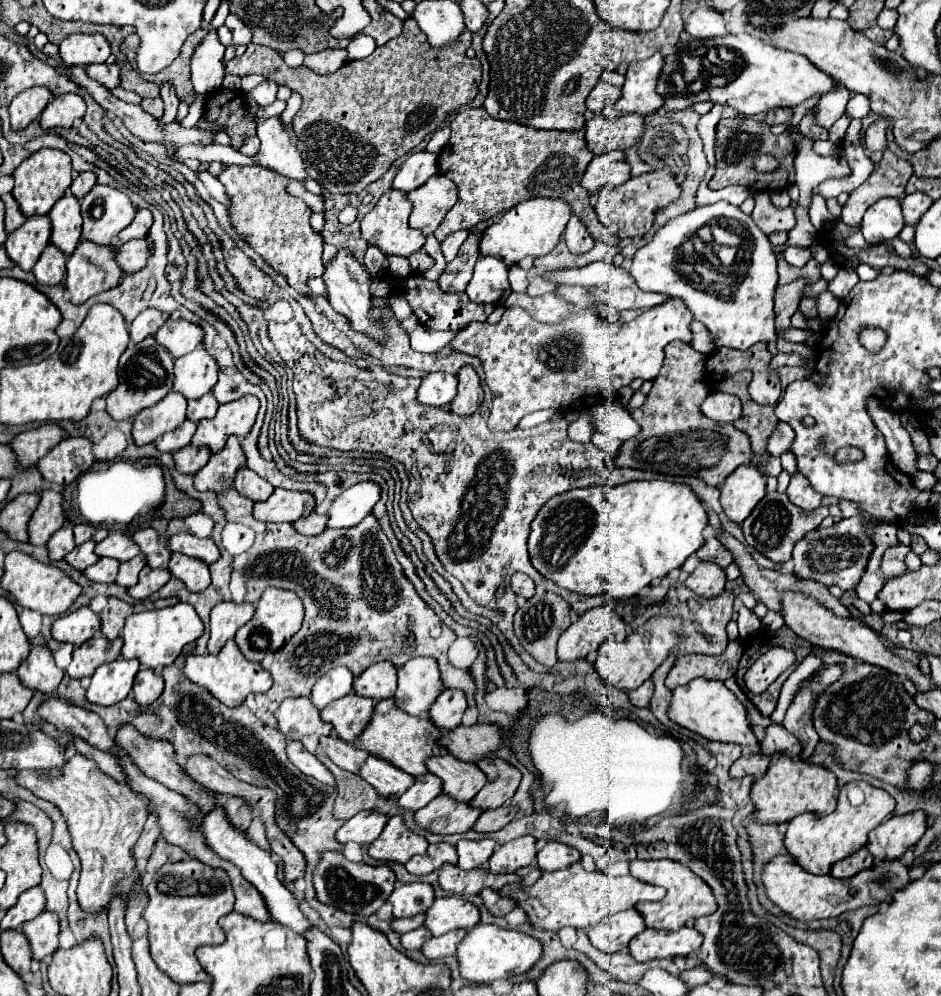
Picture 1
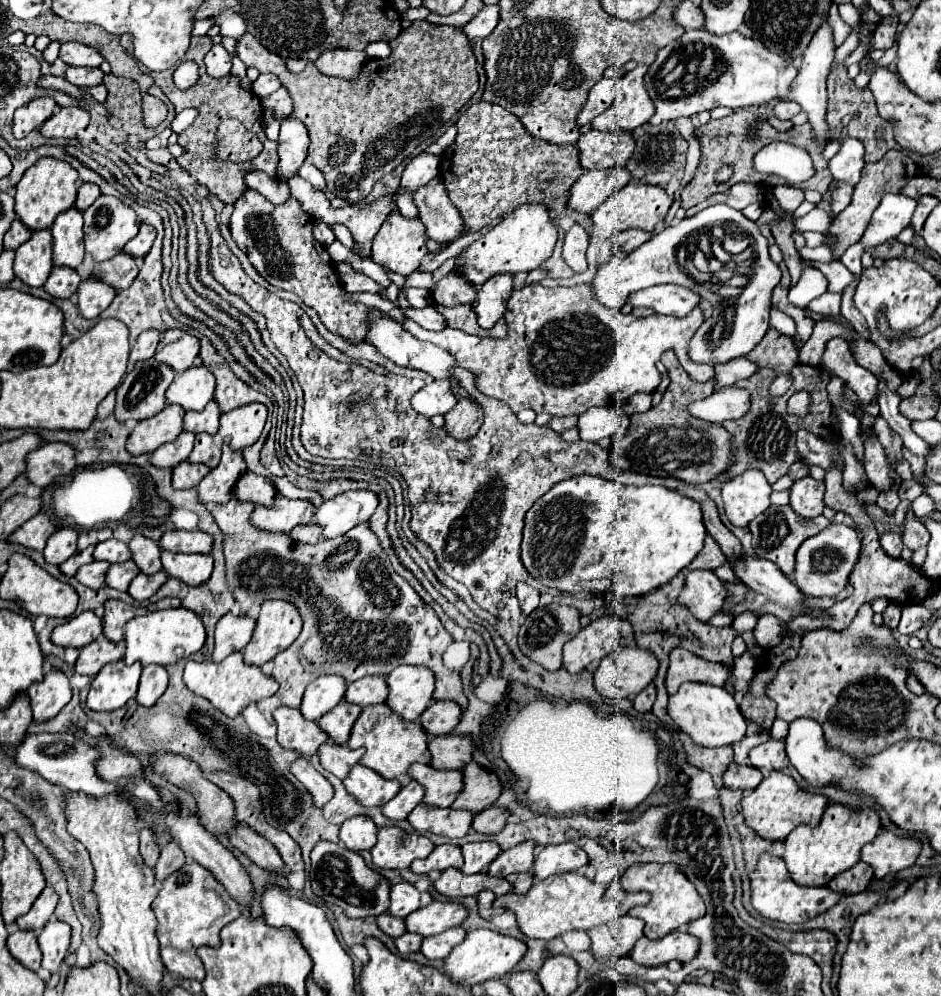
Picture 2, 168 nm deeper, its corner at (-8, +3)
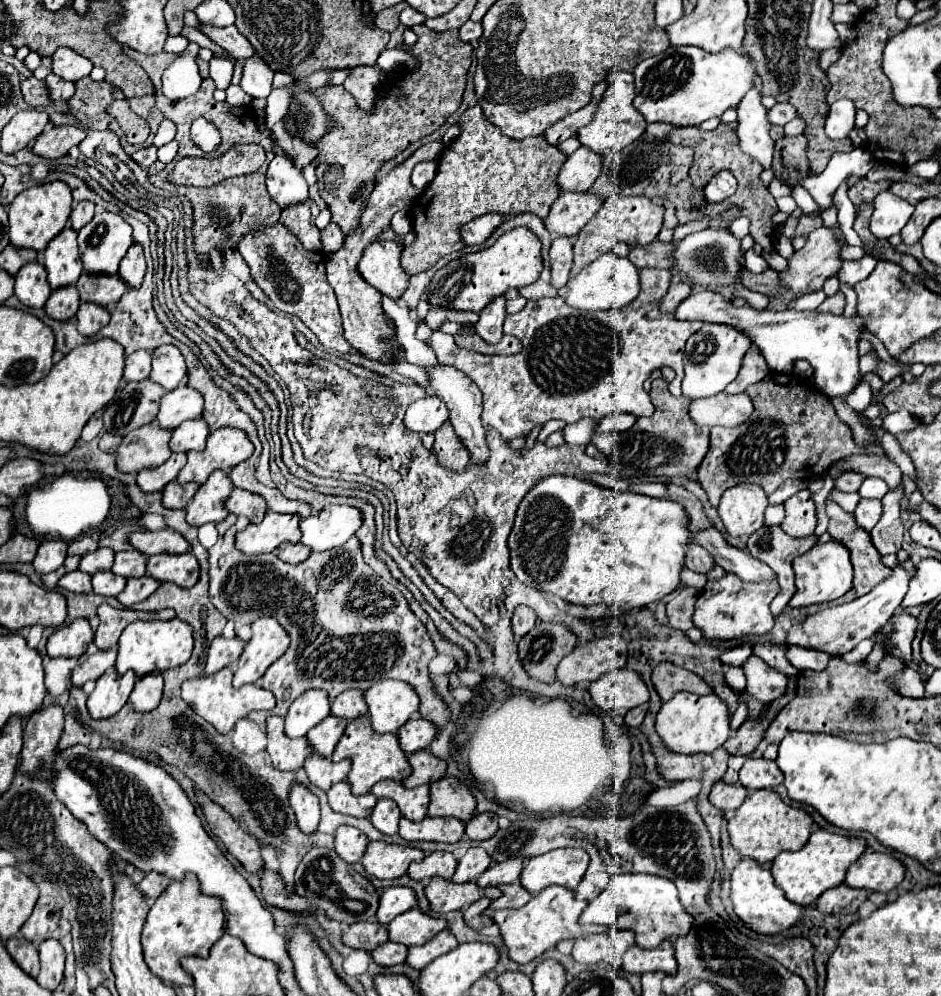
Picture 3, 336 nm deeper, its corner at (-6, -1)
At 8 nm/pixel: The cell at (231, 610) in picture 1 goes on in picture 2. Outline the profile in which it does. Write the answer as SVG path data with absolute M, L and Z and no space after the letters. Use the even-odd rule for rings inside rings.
M225 614L215 626L215 650L211 660L221 662L229 654L243 650L251 640L253 628L255 628L255 620L251 620L249 616Z

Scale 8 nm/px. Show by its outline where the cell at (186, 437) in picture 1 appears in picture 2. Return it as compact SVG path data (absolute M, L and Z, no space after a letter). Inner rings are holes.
M181 432L175 442L169 442L169 444L165 444L165 446L157 448L157 450L151 454L149 462L151 462L153 466L157 466L157 468L175 468L177 464L181 464L181 462L187 460L187 456L189 456L191 450L193 450L193 442L195 442L195 434L191 434L191 432Z

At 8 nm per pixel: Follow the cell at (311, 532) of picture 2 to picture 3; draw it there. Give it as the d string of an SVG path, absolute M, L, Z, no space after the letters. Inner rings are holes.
M299 542L297 544L285 544L285 546L277 548L277 554L279 554L279 558L283 558L289 564L299 564L299 562L303 562L303 560L309 558L311 548L303 546Z

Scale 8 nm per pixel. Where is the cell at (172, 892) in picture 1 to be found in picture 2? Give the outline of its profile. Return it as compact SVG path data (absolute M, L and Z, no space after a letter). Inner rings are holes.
M197 862L185 864L181 870L173 872L163 884L153 900L151 910L157 916L157 938L161 946L161 958L169 972L181 978L203 980L205 970L203 962L197 956L199 946L219 946L219 932L225 924L233 922L241 916L241 906L229 896L225 902L225 888L213 878L209 870L199 866Z

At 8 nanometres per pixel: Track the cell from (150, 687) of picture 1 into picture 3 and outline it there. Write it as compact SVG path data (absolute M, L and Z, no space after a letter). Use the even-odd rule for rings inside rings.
M153 672L137 680L137 686L133 688L129 700L137 712L149 712L157 708L161 694L163 694L163 676L161 672Z

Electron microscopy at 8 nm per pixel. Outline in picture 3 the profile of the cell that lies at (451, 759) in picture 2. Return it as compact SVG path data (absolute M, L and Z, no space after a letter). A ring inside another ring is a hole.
M429 750L413 752L409 756L409 764L413 766L413 772L411 772L409 778L405 778L407 788L437 782L447 774L447 762L437 758L437 756L433 756Z

